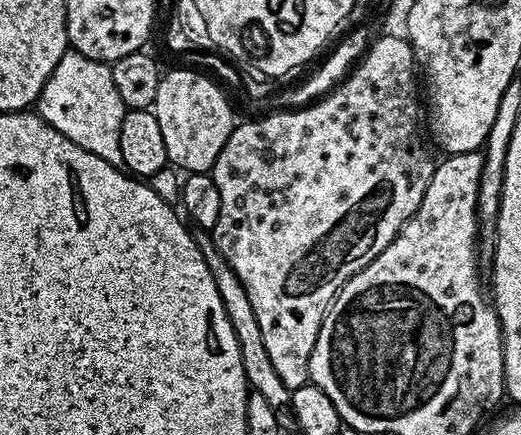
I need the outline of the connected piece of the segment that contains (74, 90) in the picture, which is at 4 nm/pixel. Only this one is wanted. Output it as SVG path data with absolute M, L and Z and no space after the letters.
M71 48L62 56L62 60L58 60L38 99L38 113L44 121L49 122L75 146L100 156L111 166L124 165L121 124L127 111L127 107L122 104L122 96L118 96L118 88L114 88L111 65L90 60L90 56L82 56L82 52Z

